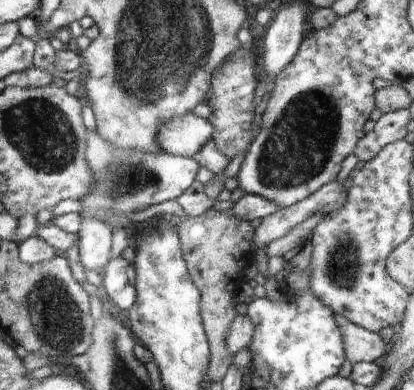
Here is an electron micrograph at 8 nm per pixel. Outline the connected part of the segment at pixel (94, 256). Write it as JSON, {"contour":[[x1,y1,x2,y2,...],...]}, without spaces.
{"contour":[[83,218,82,220,83,228,79,231,76,242,79,248,77,259,84,268,102,274,112,261,112,231,106,224,98,222,96,218]]}

